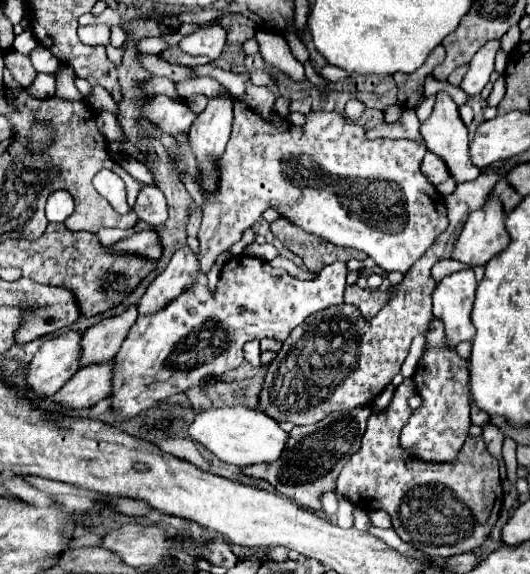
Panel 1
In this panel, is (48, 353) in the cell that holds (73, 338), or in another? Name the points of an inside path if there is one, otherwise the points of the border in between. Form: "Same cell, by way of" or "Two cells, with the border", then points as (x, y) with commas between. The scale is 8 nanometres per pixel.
Same cell, by way of (62, 349)

